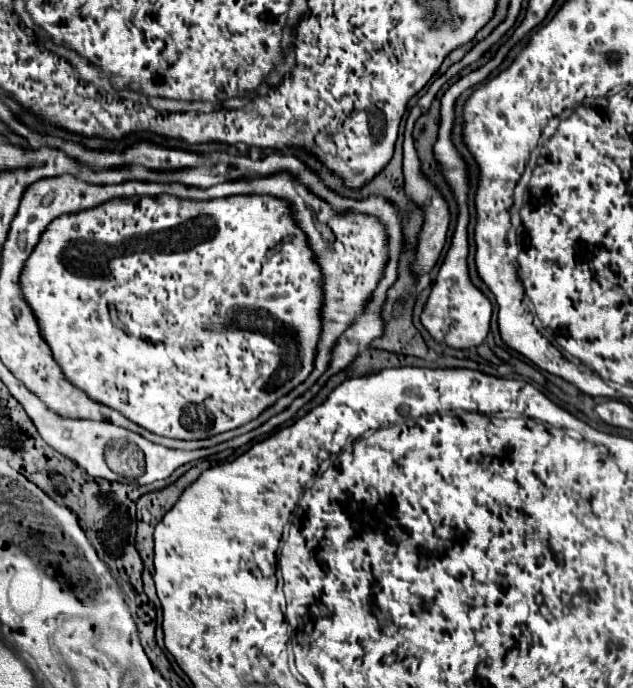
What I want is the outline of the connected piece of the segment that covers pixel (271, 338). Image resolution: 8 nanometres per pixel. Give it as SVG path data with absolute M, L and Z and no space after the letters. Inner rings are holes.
M136 196L128 200L112 200L98 208L84 210L78 214L64 214L48 226L38 246L26 260L26 266L20 276L20 286L40 322L44 340L52 348L54 358L68 376L68 380L82 388L94 400L122 412L126 418L160 436L200 440L238 428L254 420L280 396L288 394L294 386L304 382L314 368L314 352L320 330L322 272L314 261L311 248L308 248L306 236L290 216L288 202L272 196L230 196L202 202L188 202L172 196ZM174 334L188 334L192 336L192 340L176 338ZM184 388L192 392L192 396L186 398ZM184 400L188 400L188 412L182 410Z

